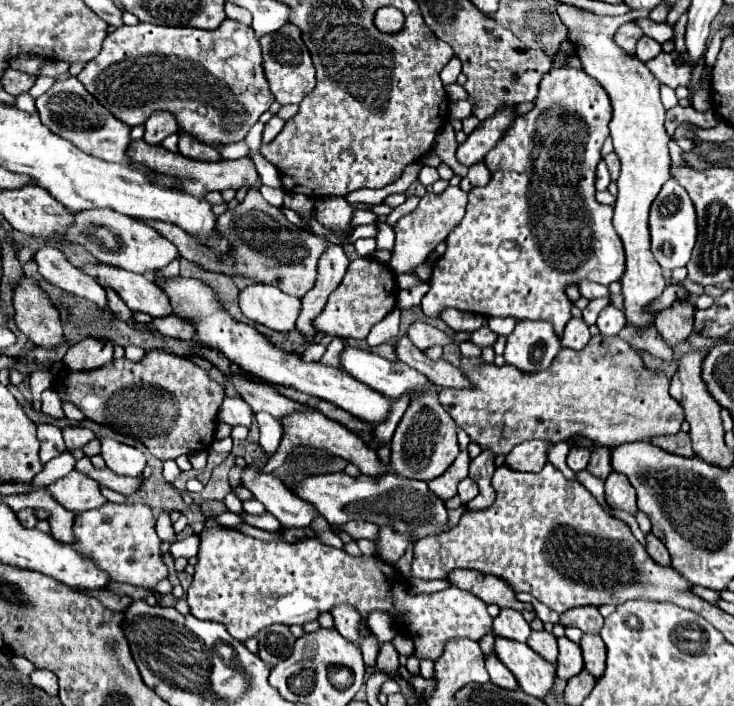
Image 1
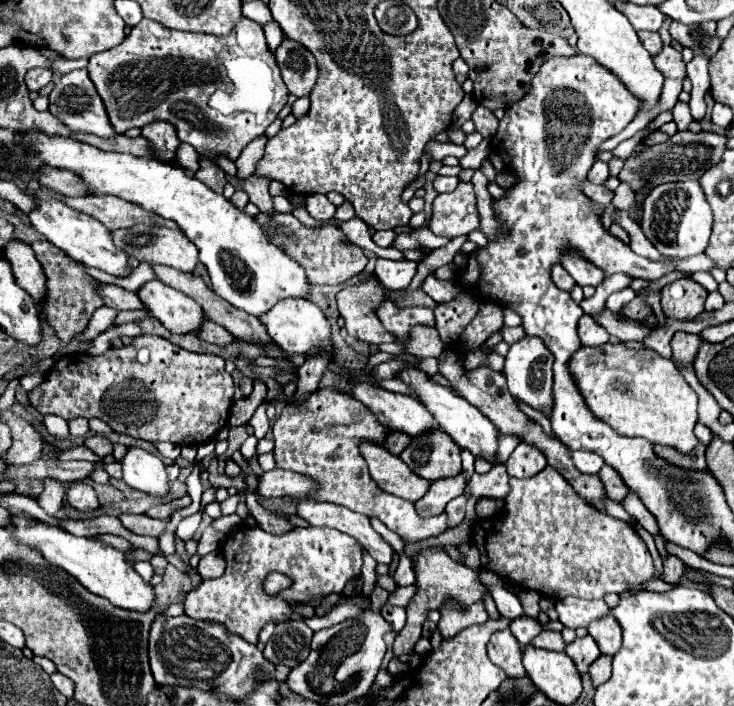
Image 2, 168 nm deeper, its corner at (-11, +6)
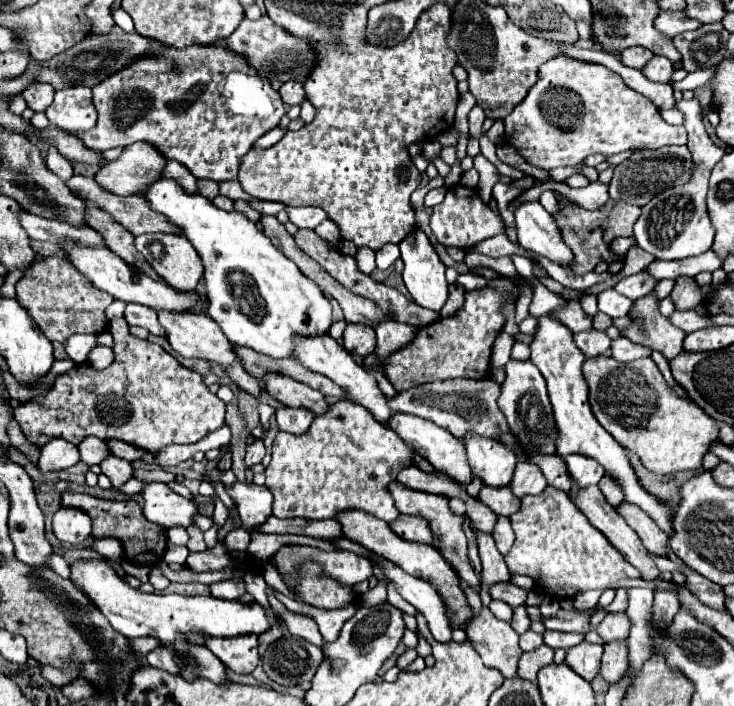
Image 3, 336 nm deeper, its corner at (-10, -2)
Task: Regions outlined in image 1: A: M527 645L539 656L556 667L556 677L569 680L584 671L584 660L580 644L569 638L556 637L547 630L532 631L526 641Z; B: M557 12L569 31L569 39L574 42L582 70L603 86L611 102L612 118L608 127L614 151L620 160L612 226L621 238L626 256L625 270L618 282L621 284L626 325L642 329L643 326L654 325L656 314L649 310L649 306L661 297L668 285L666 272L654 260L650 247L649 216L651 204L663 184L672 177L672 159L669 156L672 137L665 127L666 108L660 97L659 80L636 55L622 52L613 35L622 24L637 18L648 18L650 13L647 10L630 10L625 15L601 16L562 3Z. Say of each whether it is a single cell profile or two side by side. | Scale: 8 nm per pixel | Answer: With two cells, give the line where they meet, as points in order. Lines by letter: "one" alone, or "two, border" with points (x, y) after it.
A: two, border (558, 639), (557, 652), (555, 665)
B: one

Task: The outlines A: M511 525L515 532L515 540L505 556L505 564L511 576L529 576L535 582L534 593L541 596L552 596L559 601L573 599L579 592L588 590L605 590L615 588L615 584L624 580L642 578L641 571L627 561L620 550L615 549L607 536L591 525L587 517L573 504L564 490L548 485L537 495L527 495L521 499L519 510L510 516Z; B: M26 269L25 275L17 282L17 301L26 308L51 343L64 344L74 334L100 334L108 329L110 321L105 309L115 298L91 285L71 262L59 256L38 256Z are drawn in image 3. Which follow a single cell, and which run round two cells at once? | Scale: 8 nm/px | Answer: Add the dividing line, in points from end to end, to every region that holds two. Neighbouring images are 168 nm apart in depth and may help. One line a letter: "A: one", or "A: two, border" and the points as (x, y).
A: one
B: one

